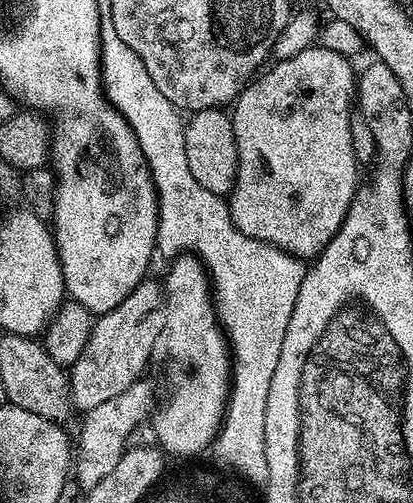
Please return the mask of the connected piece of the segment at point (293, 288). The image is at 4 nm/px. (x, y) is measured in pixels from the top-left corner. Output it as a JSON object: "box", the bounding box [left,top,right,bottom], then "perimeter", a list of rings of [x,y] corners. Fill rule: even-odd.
{"box":[101,24,306,487],"perimeter":[[[112,24],[101,26],[101,67],[103,70],[105,96],[127,119],[139,139],[141,154],[147,159],[147,167],[153,173],[153,186],[157,188],[157,248],[168,259],[182,255],[200,257],[206,273],[209,275],[213,294],[213,307],[217,310],[217,319],[225,330],[225,339],[229,343],[231,354],[231,380],[229,383],[229,402],[225,404],[225,417],[221,420],[221,430],[213,440],[211,454],[225,469],[241,476],[242,482],[250,486],[264,487],[269,483],[267,475],[267,451],[263,443],[263,426],[267,416],[267,391],[271,391],[271,379],[275,376],[275,367],[279,367],[279,351],[283,351],[283,335],[287,335],[287,323],[291,323],[291,311],[295,311],[295,299],[299,287],[305,278],[306,266],[302,258],[284,253],[279,247],[263,243],[254,237],[243,235],[231,219],[229,202],[220,193],[212,193],[199,183],[187,167],[187,143],[182,114],[166,99],[163,91],[155,87],[143,59],[119,39],[119,34]]]}

